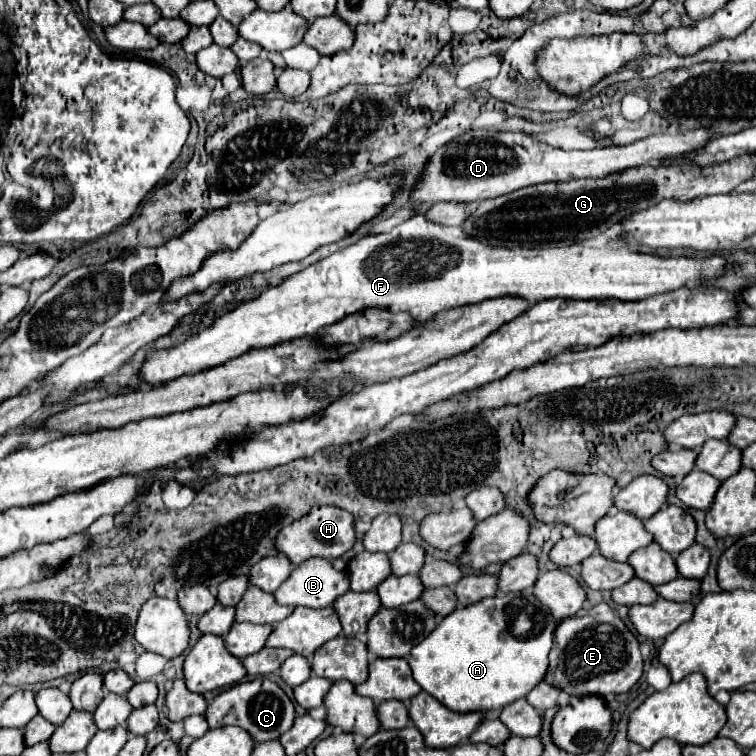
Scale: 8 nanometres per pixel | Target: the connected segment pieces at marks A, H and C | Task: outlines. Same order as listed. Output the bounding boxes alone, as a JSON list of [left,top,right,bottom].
[[408,589,560,711],[276,507,356,565],[206,677,296,743]]

